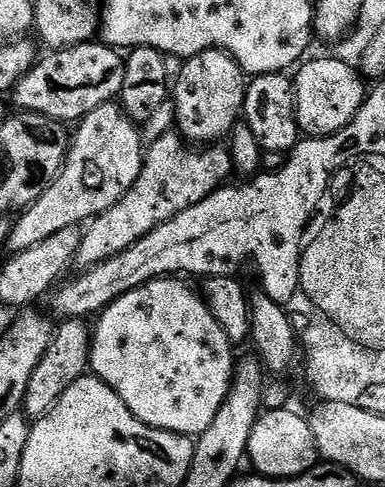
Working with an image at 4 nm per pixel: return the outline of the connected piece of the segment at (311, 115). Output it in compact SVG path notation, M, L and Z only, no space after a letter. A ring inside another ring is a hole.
M334 57L309 61L297 70L298 77L293 78L298 128L306 137L327 137L352 123L356 111L366 102L368 85L361 72L346 61L337 61Z

